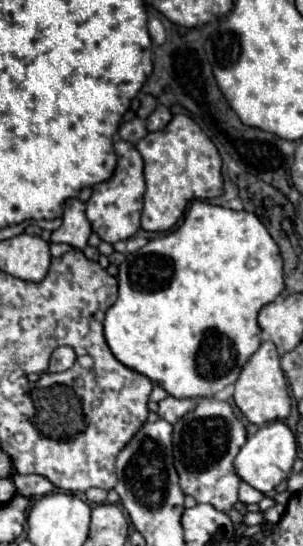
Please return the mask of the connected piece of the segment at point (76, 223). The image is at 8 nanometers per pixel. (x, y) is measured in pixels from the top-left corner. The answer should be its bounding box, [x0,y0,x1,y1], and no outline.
[51,198,91,250]

